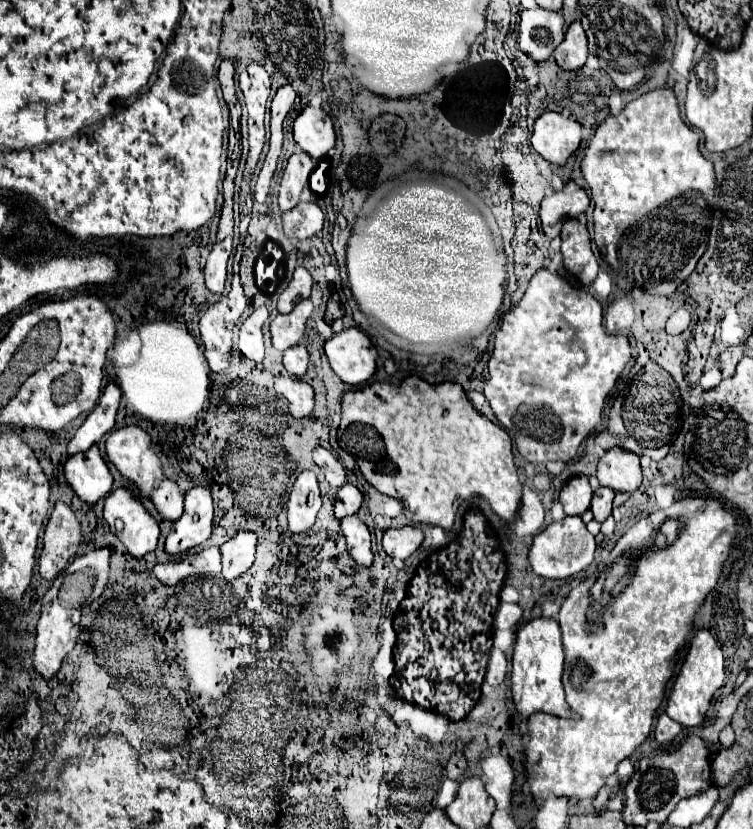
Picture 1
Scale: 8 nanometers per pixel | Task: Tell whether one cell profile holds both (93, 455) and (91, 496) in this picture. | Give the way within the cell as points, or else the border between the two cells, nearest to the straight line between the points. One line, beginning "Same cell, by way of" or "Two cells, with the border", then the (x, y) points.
Same cell, by way of (91, 464), (88, 481)

